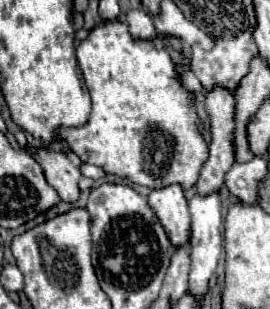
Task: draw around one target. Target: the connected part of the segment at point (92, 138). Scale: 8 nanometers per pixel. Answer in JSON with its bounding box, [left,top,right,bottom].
[60,20,208,190]

